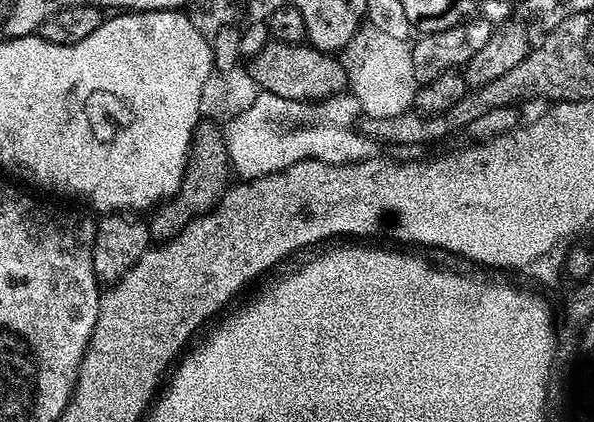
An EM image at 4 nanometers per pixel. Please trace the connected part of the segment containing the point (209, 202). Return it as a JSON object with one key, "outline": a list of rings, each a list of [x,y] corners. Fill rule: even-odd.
{"outline":[[[203,116],[197,122],[192,136],[192,148],[189,150],[189,160],[179,192],[156,207],[148,217],[150,239],[160,244],[175,237],[191,219],[214,209],[230,182],[231,167],[224,129],[218,121]]]}

